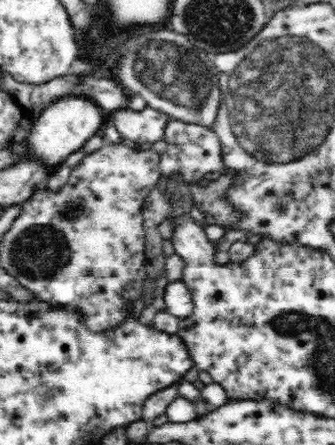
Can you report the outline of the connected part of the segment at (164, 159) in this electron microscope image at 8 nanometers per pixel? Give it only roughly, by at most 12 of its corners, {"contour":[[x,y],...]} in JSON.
{"contour":[[167,117],[162,174],[193,183],[222,170],[209,126]]}

